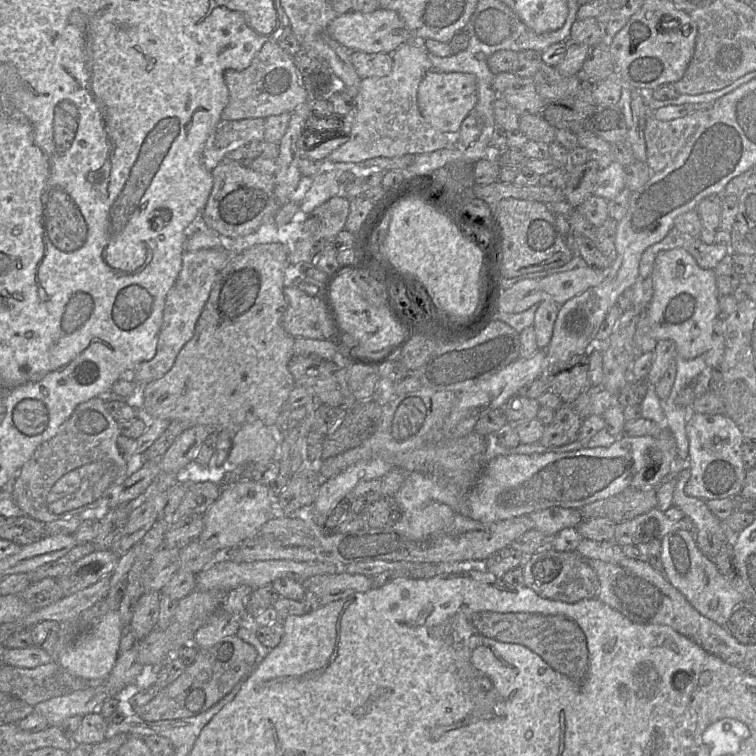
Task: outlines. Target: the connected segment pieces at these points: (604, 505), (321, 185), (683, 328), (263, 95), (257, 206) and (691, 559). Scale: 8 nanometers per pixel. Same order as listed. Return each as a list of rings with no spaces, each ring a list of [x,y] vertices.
[[[631,487],[612,497],[579,508],[583,519],[607,518],[616,524],[631,520],[657,506],[657,492]]]
[[[336,162],[329,163],[326,168],[311,179],[296,196],[300,200],[300,211],[310,213],[332,197],[341,194],[341,187],[337,182],[338,175],[343,171],[350,171],[358,178],[364,178],[374,171],[381,169],[365,168],[362,163]]]
[[[684,248],[660,252],[652,273],[653,297],[646,309],[649,334],[656,341],[672,340],[677,355],[693,359],[704,355],[713,344],[714,324],[718,318],[719,292],[714,269],[701,268]]]
[[[276,41],[264,43],[248,68],[242,71],[226,70],[224,80],[229,91],[229,101],[221,113],[222,122],[249,118],[266,119],[272,115],[291,113],[299,104],[308,101],[293,57]]]
[[[223,160],[212,171],[213,187],[202,211],[209,229],[226,241],[240,240],[266,222],[274,221],[280,205],[274,194],[274,175],[259,173],[231,160]]]
[[[678,529],[661,540],[662,573],[687,601],[703,616],[724,626],[734,610],[743,604],[743,596],[719,572],[714,562],[698,548],[694,535]]]

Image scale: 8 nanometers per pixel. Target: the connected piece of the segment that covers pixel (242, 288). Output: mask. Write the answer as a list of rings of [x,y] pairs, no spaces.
[[[266,243],[253,245],[232,257],[230,262],[217,274],[209,298],[197,321],[194,334],[178,353],[172,368],[162,378],[145,386],[144,411],[146,413],[154,419],[179,421],[185,425],[185,428],[204,425],[217,431],[237,430],[242,425],[254,421],[261,421],[270,428],[274,428],[278,424],[283,406],[295,387],[294,378],[289,370],[289,362],[294,356],[295,338],[288,334],[282,325],[282,319],[287,309],[284,288],[290,286],[289,276],[291,275],[288,256],[288,249],[283,244]]]

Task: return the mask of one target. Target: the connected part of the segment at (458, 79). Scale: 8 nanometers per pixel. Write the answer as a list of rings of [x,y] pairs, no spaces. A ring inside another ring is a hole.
[[[430,70],[423,77],[417,92],[418,107],[423,118],[437,130],[455,136],[463,120],[472,112],[478,99],[474,74]]]

